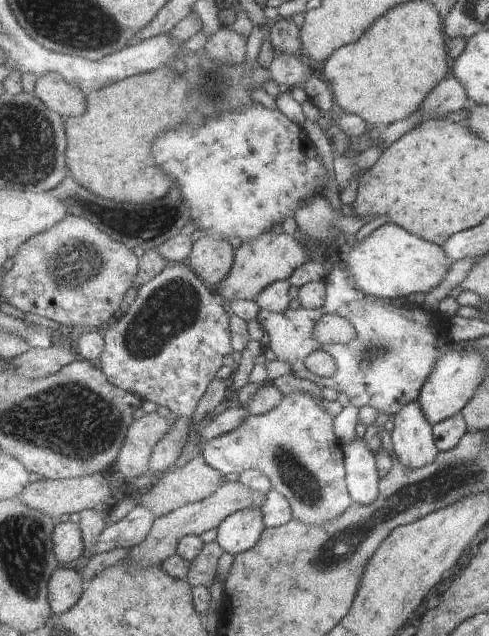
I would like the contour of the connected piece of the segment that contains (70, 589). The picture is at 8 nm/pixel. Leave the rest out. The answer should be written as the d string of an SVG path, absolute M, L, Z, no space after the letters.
M58 567L48 584L48 600L52 614L61 616L69 612L84 595L86 583L77 570Z

